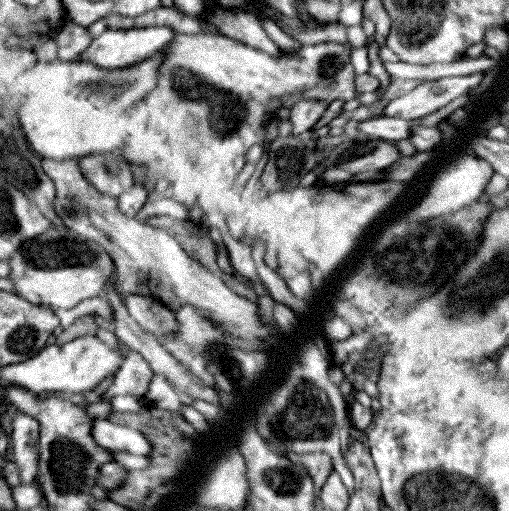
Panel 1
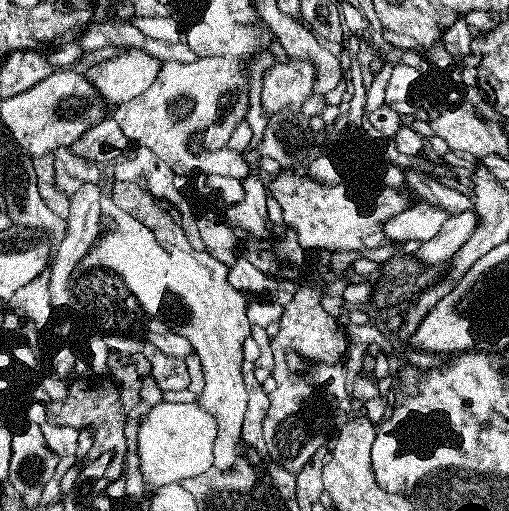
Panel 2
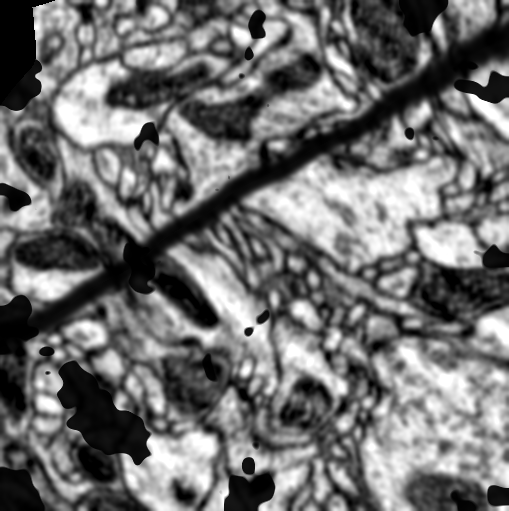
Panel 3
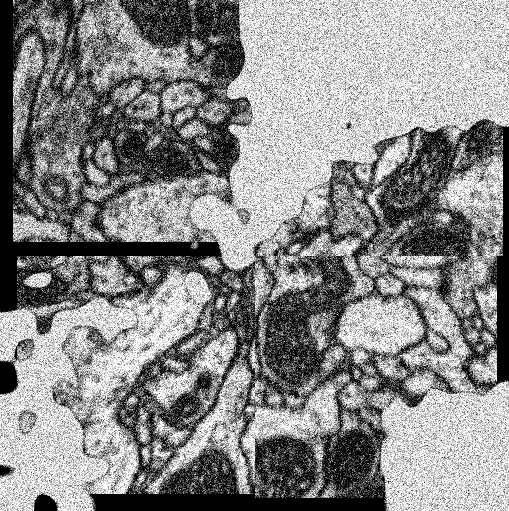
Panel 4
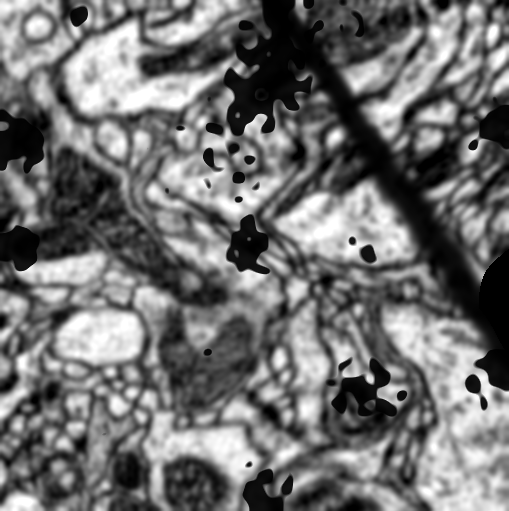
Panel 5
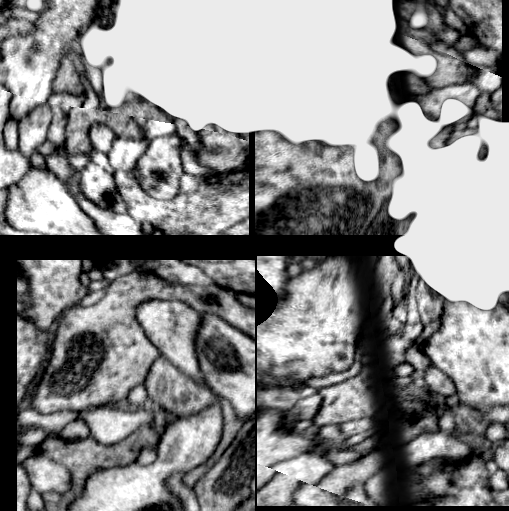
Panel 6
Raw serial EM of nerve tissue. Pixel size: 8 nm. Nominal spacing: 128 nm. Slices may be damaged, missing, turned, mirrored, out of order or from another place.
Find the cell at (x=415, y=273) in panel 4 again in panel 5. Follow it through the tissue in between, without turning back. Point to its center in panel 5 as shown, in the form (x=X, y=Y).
(x=49, y=295)

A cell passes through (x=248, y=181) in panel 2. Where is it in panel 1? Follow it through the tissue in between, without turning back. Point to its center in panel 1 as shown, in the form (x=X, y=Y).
(x=289, y=261)

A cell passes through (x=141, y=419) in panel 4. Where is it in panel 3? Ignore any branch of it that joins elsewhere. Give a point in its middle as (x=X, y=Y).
(x=362, y=384)

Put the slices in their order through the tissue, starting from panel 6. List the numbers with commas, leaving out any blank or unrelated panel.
6, 2, 1, 3, 5, 4

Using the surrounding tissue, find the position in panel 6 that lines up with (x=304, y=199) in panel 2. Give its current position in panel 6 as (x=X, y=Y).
(x=452, y=470)

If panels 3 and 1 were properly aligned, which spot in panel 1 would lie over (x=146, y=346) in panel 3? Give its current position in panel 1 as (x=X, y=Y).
(x=197, y=382)

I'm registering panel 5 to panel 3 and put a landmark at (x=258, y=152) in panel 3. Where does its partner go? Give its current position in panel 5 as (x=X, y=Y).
(x=274, y=138)

